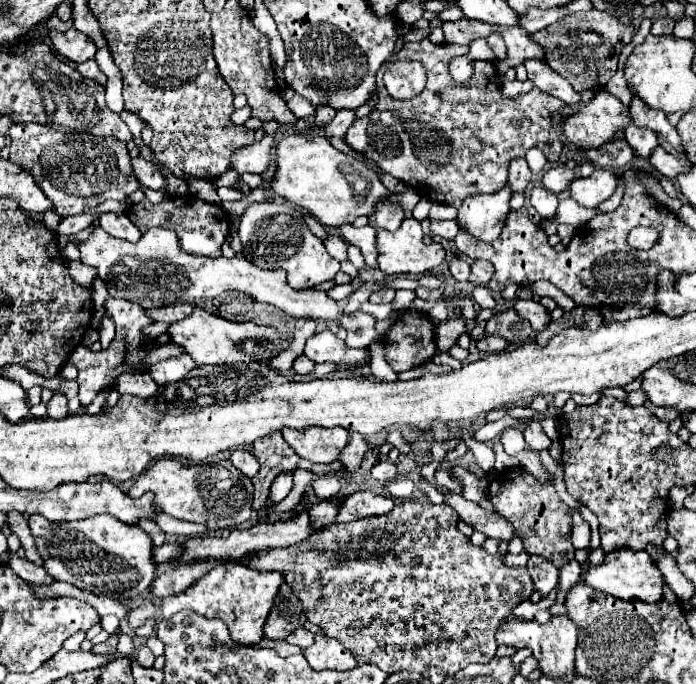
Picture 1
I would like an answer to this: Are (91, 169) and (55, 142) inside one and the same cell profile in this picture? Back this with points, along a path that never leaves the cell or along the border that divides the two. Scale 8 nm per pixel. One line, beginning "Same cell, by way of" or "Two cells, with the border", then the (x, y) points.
Same cell, by way of (73, 155)

